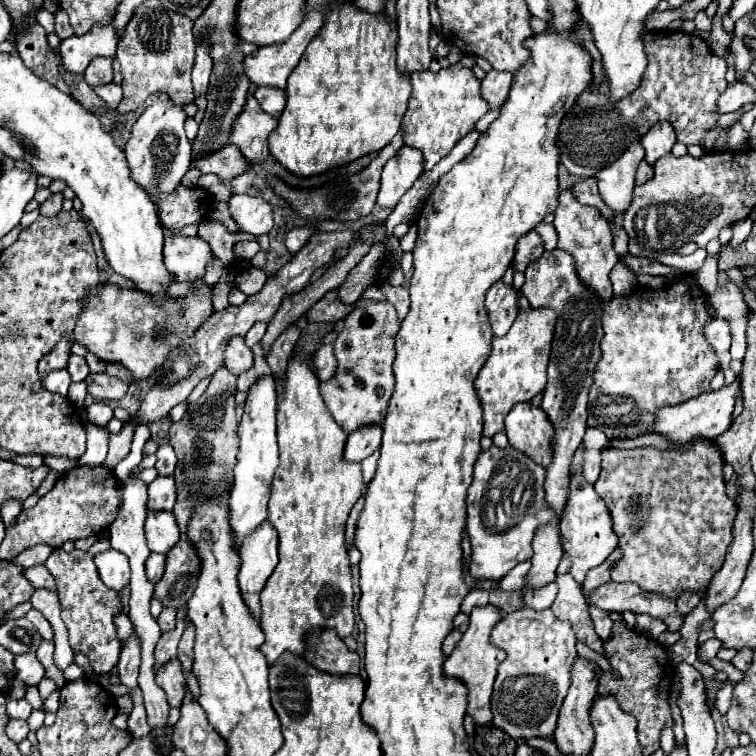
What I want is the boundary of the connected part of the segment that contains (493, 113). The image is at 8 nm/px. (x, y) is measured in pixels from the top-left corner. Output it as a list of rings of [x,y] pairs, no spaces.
[[[500,108],[490,109],[484,116],[482,116],[475,125],[475,130],[484,132],[489,125],[499,116]]]

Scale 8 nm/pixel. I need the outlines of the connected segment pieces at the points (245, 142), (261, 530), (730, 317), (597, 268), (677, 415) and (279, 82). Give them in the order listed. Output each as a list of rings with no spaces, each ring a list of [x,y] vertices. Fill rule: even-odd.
[[[248,95],[246,109],[234,123],[234,137],[230,137],[230,143],[234,143],[250,163],[256,159],[262,161],[268,157],[268,135],[276,123],[278,119],[264,113],[258,101]]]
[[[268,521],[258,527],[258,533],[254,533],[254,537],[244,541],[240,559],[240,593],[252,617],[260,621],[260,591],[278,563],[278,535]]]
[[[728,281],[722,289],[716,289],[716,293],[708,297],[708,309],[712,317],[722,317],[730,323],[732,327],[730,355],[732,359],[742,359],[746,351],[744,329],[746,329],[746,309],[748,309],[742,291],[732,281]]]
[[[572,189],[560,191],[560,199],[554,215],[556,215],[554,227],[558,233],[558,249],[568,251],[576,259],[576,271],[580,273],[580,279],[588,287],[592,287],[604,301],[612,299],[612,285],[608,273],[618,263],[618,255],[612,245],[612,233],[606,217],[600,213],[598,207],[588,207],[578,203]]]
[[[736,377],[736,381],[732,385],[724,385],[718,391],[708,391],[702,393],[700,397],[694,397],[690,401],[684,401],[680,405],[672,405],[672,407],[662,407],[658,411],[656,417],[656,433],[662,433],[666,437],[670,437],[674,443],[688,443],[690,439],[714,439],[720,433],[724,433],[730,427],[730,417],[734,411],[734,403],[740,397],[742,389],[740,389],[740,377]]]
[[[308,13],[308,17],[302,21],[302,25],[290,35],[288,41],[284,41],[282,45],[266,45],[266,47],[258,47],[252,55],[244,57],[244,75],[250,79],[252,85],[256,87],[278,87],[284,89],[286,87],[286,79],[292,73],[292,69],[298,65],[306,45],[310,43],[310,39],[318,33],[318,29],[322,27],[322,13]]]

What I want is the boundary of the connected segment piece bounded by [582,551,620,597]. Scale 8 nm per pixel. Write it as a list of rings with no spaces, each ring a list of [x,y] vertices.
[[[614,551],[614,553],[608,557],[608,561],[604,561],[602,565],[598,565],[598,567],[594,567],[594,569],[590,569],[590,573],[586,575],[586,581],[584,581],[584,585],[582,585],[586,597],[590,597],[600,585],[604,585],[606,581],[610,581],[610,567],[612,567],[614,561],[618,561],[618,559],[620,559],[620,551]]]

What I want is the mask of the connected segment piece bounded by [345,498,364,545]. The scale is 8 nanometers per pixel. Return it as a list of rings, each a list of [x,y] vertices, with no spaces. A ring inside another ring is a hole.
[[[360,498],[354,507],[352,508],[350,515],[346,522],[346,531],[345,531],[345,543],[346,545],[349,545],[354,540],[354,532],[355,532],[355,526],[356,521],[360,515],[360,511],[362,510],[364,505],[364,498]]]

